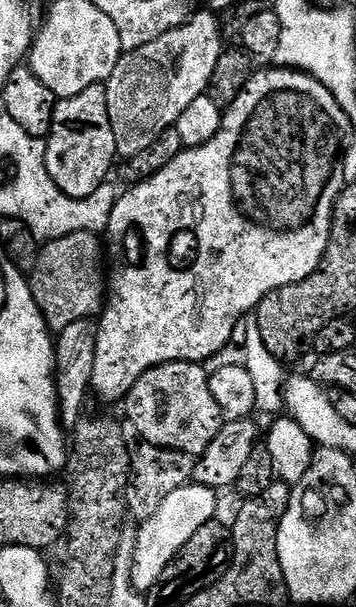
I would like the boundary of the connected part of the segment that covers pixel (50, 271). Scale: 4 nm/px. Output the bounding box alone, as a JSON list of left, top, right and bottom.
[29,233,107,331]

